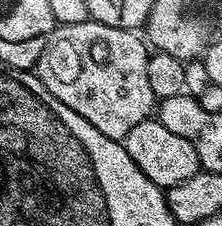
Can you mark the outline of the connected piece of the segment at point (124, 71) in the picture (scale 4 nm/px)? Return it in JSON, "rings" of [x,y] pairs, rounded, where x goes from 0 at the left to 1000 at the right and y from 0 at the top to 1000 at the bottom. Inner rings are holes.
{"rings":[[[414,84],[257,111],[176,243],[162,332],[266,456],[374,509],[410,562],[464,580],[500,619],[559,628],[590,562],[676,531],[698,500],[698,434],[662,354],[676,221],[617,159],[613,142],[482,119]]]}

